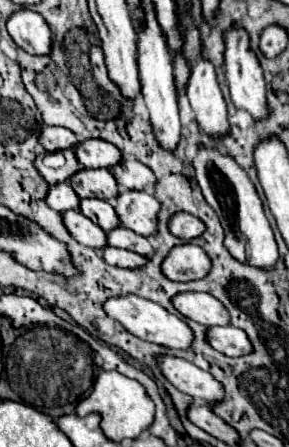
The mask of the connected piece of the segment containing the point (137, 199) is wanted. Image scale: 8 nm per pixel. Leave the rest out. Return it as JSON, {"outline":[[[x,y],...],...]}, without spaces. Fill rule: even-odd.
{"outline":[[[122,191],[114,199],[114,209],[120,217],[120,223],[142,235],[152,237],[158,233],[158,213],[160,213],[160,201],[146,193],[146,191]]]}

